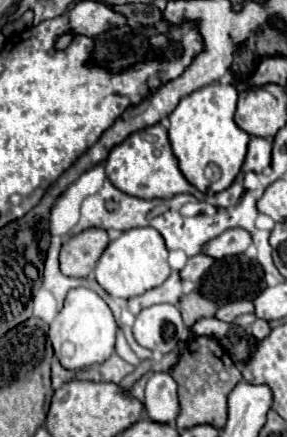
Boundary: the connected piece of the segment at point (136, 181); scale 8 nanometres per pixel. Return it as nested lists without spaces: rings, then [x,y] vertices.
[[[155,123],[155,125],[151,125],[151,127],[145,127],[145,129],[141,129],[141,131],[131,133],[123,143],[115,145],[115,147],[111,149],[107,161],[105,161],[107,179],[109,179],[117,189],[121,189],[123,193],[133,195],[133,197],[141,197],[141,199],[169,199],[169,197],[175,197],[175,195],[179,195],[179,193],[191,193],[191,195],[195,195],[197,199],[215,203],[215,207],[219,207],[217,201],[213,201],[211,197],[207,197],[205,193],[201,193],[199,189],[195,189],[195,187],[183,177],[183,173],[179,171],[177,157],[175,157],[173,151],[171,151],[169,141],[167,141],[167,139],[161,139],[161,137],[167,137],[167,129],[165,129],[161,123]]]

